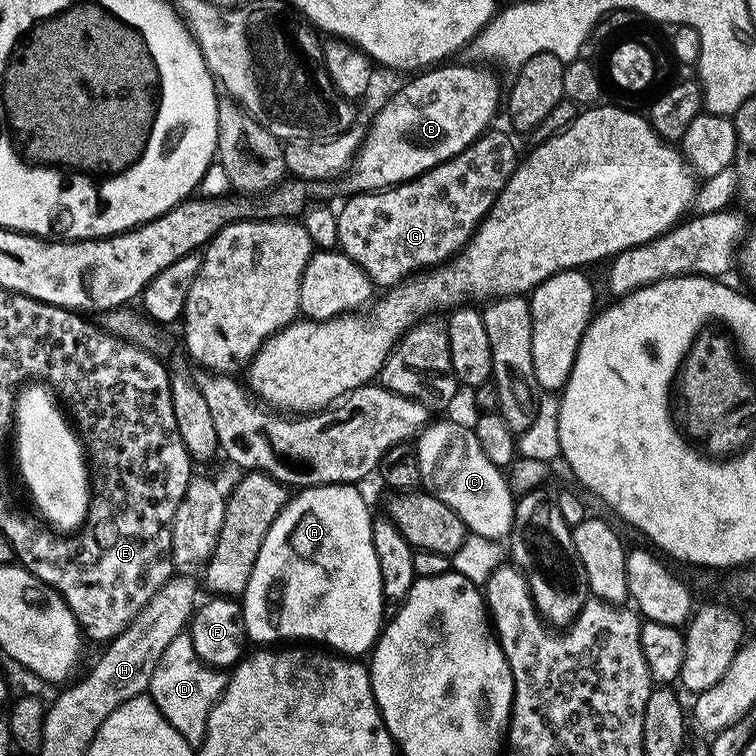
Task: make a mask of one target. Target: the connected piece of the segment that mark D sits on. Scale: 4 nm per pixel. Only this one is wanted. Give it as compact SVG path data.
M183 631L170 642L170 646L162 654L151 676L148 694L162 710L166 720L174 726L174 730L178 730L186 738L188 745L198 748L205 738L209 712L220 699L226 684L227 675L201 661L194 654L194 642L188 637L187 631Z

